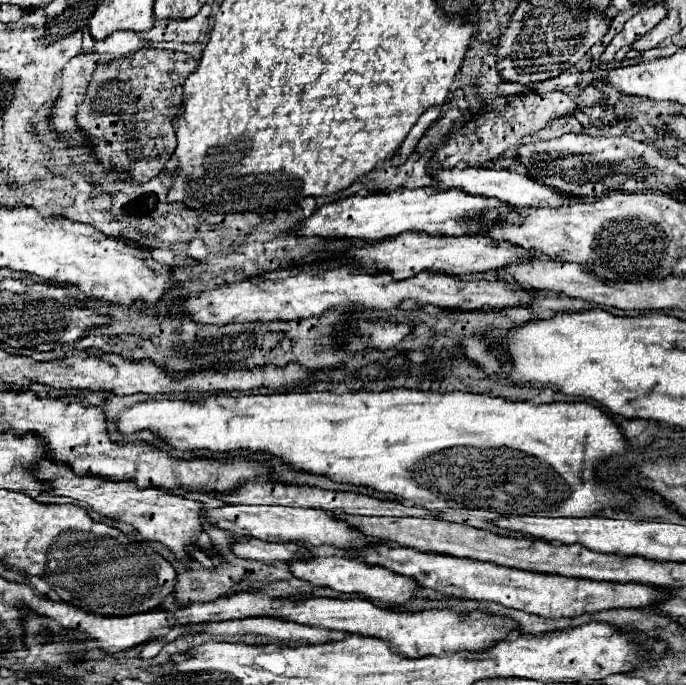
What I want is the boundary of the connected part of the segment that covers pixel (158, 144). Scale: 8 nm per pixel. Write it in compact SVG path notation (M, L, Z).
M141 49L131 57L97 67L77 123L93 141L95 155L105 167L133 173L135 183L147 183L165 169L177 147L173 117L181 113L183 83L195 67L197 61L187 53L161 49Z

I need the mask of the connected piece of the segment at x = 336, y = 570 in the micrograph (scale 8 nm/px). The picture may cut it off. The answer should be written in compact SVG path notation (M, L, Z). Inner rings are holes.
M331 555L331 557L315 557L315 559L297 559L289 563L289 571L303 581L309 581L311 585L329 587L339 593L347 595L361 595L371 601L381 603L405 603L413 597L413 579L407 579L403 575L393 575L391 571L383 567L371 567L367 563L359 563L359 559L351 559L349 555Z

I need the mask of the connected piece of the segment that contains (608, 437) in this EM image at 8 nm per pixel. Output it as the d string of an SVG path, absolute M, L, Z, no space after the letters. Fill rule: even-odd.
M389 389L383 393L375 391L349 391L349 393L331 393L331 391L293 391L293 393L273 393L273 395L209 395L201 397L195 401L179 401L179 399L163 399L155 401L149 399L145 403L135 403L133 407L121 411L117 417L117 431L123 435L131 435L137 431L151 431L157 435L161 441L169 443L177 451L199 451L207 449L211 453L229 453L235 449L249 449L249 451L265 451L273 457L279 457L289 469L293 471L305 471L313 475L323 475L331 481L337 483L349 483L357 487L371 487L381 493L393 493L397 499L411 501L415 505L421 505L429 511L445 511L455 505L463 507L479 507L487 509L499 515L505 515L505 511L527 511L527 515L595 515L601 509L615 509L619 511L621 507L629 505L631 497L621 491L611 491L605 485L595 481L595 467L611 457L619 455L625 451L625 437L619 433L617 425L595 405L589 403L547 403L547 405L533 405L533 403L513 403L501 397L491 397L491 395L479 395L479 393L467 393L467 391L451 391L451 393L431 393L431 391L417 391L417 389Z

